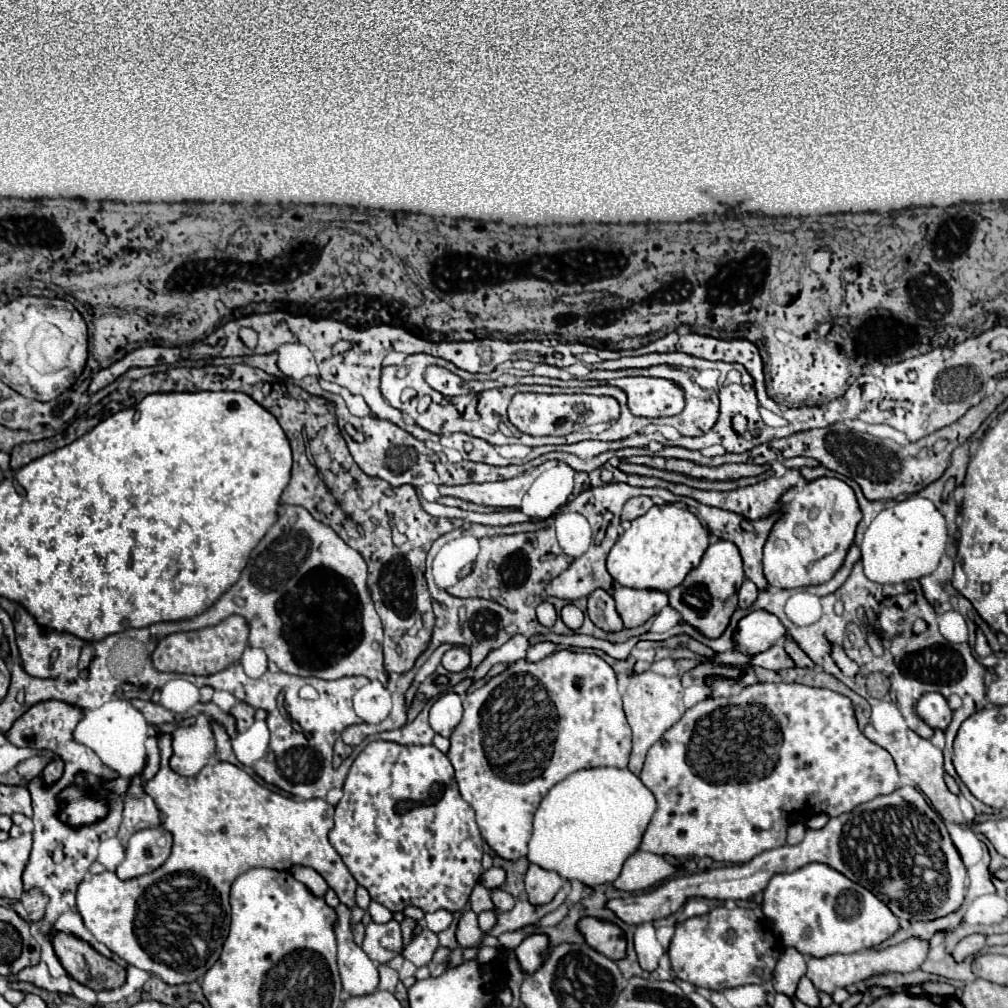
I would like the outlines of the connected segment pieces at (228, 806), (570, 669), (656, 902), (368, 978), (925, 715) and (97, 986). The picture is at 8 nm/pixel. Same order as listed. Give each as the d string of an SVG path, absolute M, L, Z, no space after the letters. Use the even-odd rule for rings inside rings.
M159 734L159 750L159 772L151 780L143 780L143 790L165 814L163 828L173 834L171 856L161 868L139 878L119 880L115 872L101 872L87 876L77 888L77 910L87 930L113 954L117 954L127 964L161 976L161 980L167 984L199 980L217 962L223 942L229 934L229 888L233 880L257 866L269 866L273 870L289 870L293 864L309 866L325 878L329 888L337 892L341 904L347 908L355 904L357 882L327 840L327 834L333 828L333 816L329 814L329 804L325 800L299 800L281 796L257 784L245 770L229 762L215 762L205 766L197 776L191 778L175 774L169 766L171 734Z
M559 650L553 652L551 656L539 660L539 662L527 662L527 660L517 660L515 664L509 664L511 668L507 668L505 672L493 676L487 680L487 684L483 684L481 688L465 694L463 698L463 720L459 722L459 726L453 730L451 734L451 746L447 752L447 758L451 760L453 768L455 768L455 780L459 784L459 792L463 796L463 800L475 810L477 814L477 826L481 830L483 840L493 848L493 852L505 860L519 860L527 854L527 842L531 838L531 822L533 822L533 814L539 806L539 802L543 800L543 796L563 778L567 778L569 774L583 770L583 768L597 768L597 766L615 766L615 768L627 768L629 762L629 754L631 754L631 728L627 724L623 706L621 706L621 696L617 690L617 676L613 672L613 668L599 658L597 654L589 654L589 652L571 652L571 650Z
M903 786L893 794L877 796L875 800L857 806L847 814L829 818L829 822L819 830L807 828L805 838L795 846L785 844L775 850L761 852L747 864L683 874L663 882L651 892L635 894L629 898L613 898L605 906L613 910L615 916L625 924L653 922L677 912L685 900L695 896L715 900L747 900L765 890L773 874L793 872L809 862L829 864L849 880L865 886L875 896L879 896L897 918L933 920L955 912L965 896L967 870L949 838L945 822L927 804L917 788ZM889 848L891 852L895 848L895 856L887 854ZM907 890L911 890L909 896ZM907 910L915 916L907 916Z
M351 934L343 938L343 944L339 946L337 952L337 960L339 960L343 990L347 990L351 996L363 996L377 990L379 984L377 966L353 942Z
M939 692L923 694L919 698L915 710L931 728L945 730L949 726L949 722L951 722L951 708L949 708L947 700Z
M53 932L51 944L67 974L95 992L119 988L125 982L125 968L99 954L85 940L73 934Z

